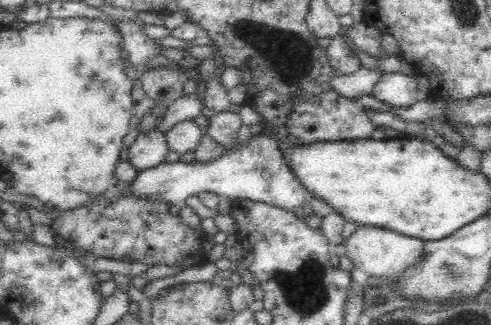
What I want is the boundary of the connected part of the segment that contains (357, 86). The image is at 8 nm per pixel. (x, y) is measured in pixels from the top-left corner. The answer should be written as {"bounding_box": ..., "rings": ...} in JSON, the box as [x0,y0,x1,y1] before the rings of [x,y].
{"bounding_box":[324,66,381,98],"rings":[[[361,66],[353,75],[333,75],[324,83],[329,90],[351,98],[374,90],[374,85],[381,77],[381,70],[377,67]]]}

